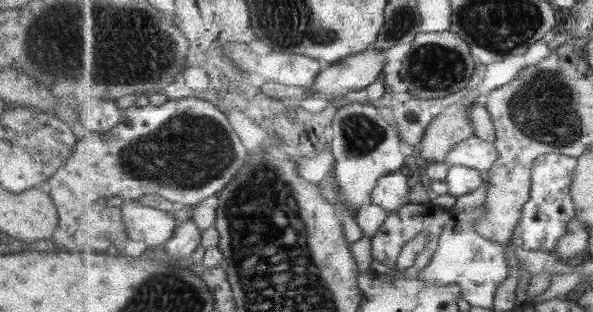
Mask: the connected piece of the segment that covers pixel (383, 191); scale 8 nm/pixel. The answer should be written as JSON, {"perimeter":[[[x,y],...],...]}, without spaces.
{"perimeter":[[[401,170],[381,177],[369,203],[381,207],[390,215],[398,213],[409,202],[409,178]]]}

